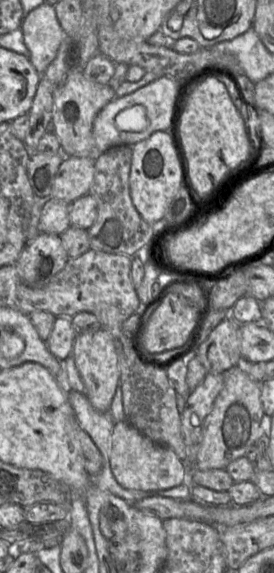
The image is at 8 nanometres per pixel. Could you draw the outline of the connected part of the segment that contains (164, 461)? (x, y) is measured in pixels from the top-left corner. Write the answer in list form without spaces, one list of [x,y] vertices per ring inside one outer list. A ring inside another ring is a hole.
[[[127,420],[114,424],[110,465],[116,481],[129,490],[168,490],[181,485],[186,472],[186,464],[172,449],[151,441]]]

